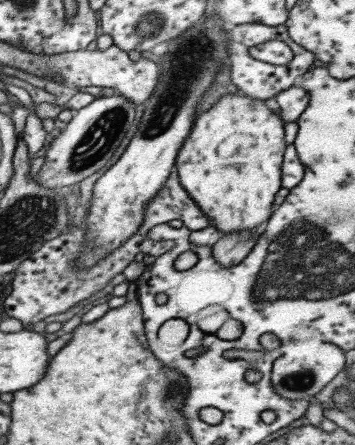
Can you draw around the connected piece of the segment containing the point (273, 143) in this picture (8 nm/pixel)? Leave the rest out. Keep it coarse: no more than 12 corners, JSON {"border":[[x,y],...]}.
{"border":[[221,95],[174,157],[222,236],[259,235],[280,188],[283,121]]}

